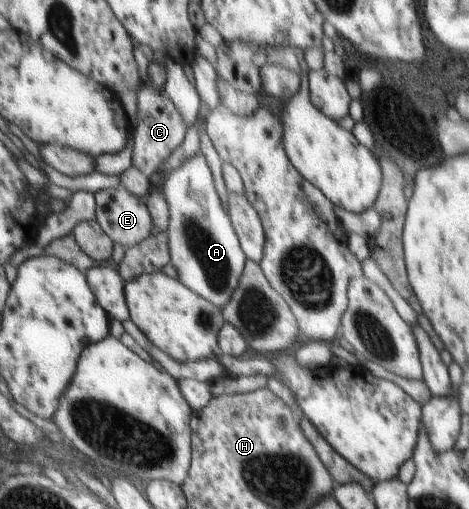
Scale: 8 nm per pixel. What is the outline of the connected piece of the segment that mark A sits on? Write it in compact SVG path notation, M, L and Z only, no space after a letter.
M199 155L184 163L179 169L171 170L166 174L161 189L165 193L169 205L170 219L167 232L169 235L169 254L172 265L176 268L179 280L188 289L193 290L200 297L212 302L216 307L224 308L232 300L233 294L239 287L239 279L244 269L244 253L240 249L238 237L230 225L230 219L222 207L222 201L214 187L214 177L204 161L204 155Z

